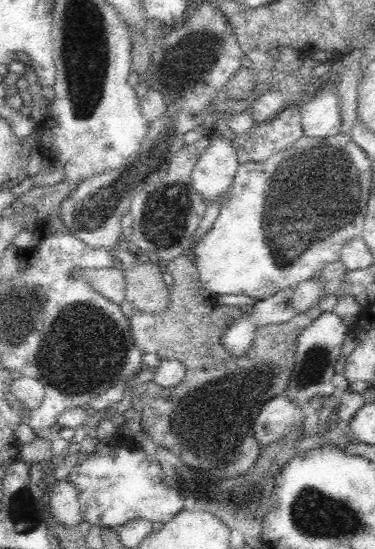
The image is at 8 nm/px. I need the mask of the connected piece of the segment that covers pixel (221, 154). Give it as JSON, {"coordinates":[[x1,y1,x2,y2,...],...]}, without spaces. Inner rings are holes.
{"coordinates":[[214,129,208,134,211,143,195,165,190,182,206,203,215,203,233,185,240,163,228,136,222,136]]}

